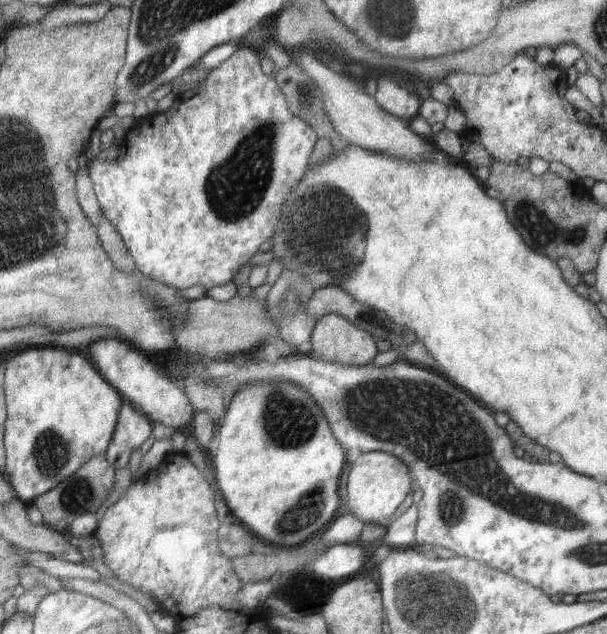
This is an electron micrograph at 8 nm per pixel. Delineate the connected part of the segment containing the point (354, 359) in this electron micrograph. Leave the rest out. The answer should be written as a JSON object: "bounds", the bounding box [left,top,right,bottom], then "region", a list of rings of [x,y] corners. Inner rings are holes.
{"bounds":[312,313,380,365],"region":[[[337,313],[319,320],[312,339],[314,355],[329,362],[365,365],[380,353],[370,332]]]}

